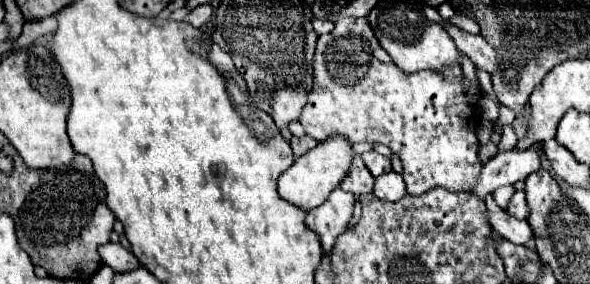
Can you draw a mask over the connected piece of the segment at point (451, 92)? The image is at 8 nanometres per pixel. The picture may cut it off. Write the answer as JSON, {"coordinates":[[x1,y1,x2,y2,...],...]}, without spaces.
{"coordinates":[[339,18,335,22,335,30,331,34,323,34,317,40,315,52,315,88,307,98,307,108,303,108,303,116,299,122,303,124,307,136,317,142,325,142,331,136,343,136,349,144,355,142,381,142,393,150,403,162,403,180,407,186,407,194,421,196,433,188,445,188,449,192,463,192,475,184,479,176,479,140,475,136,475,128,471,126,473,108,469,106,465,88,463,88,463,72,455,68,455,72,447,72,447,76,439,76,439,72,401,72,389,54,381,48,373,28,367,18]]}

